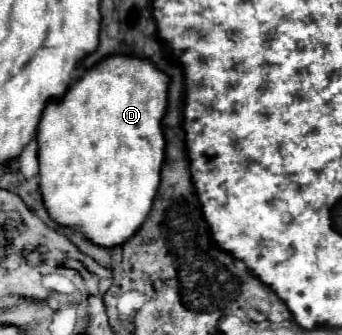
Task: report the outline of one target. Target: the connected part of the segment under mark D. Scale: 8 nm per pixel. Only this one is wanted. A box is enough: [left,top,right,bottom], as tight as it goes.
[38,55,170,247]

